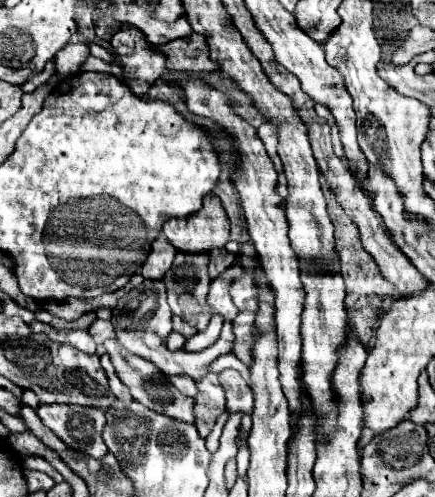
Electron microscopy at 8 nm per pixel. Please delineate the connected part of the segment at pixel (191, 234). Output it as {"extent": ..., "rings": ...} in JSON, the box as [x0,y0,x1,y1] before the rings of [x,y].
{"extent":[162,195,230,253],"rings":[[[216,195],[204,207],[184,219],[168,219],[162,227],[168,241],[182,253],[210,253],[230,239],[230,221]]]}

